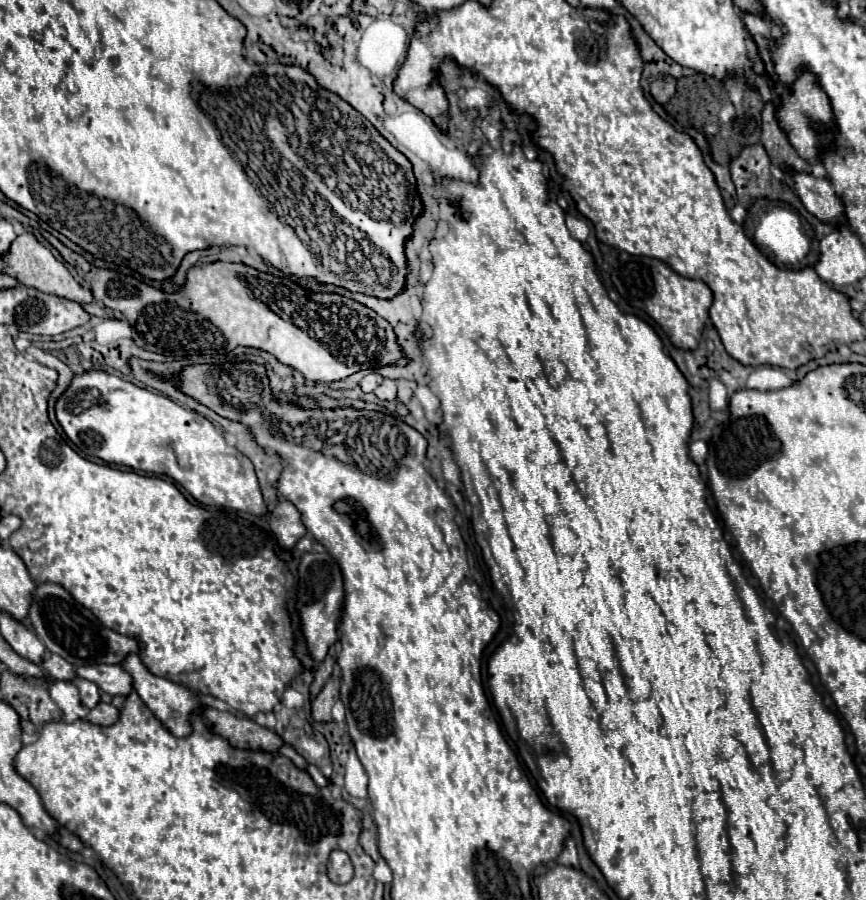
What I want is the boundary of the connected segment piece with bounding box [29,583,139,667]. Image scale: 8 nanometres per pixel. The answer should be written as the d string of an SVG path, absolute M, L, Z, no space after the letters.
M55 583L37 585L29 609L29 623L33 625L35 635L43 641L43 645L61 655L73 667L83 665L123 665L127 655L139 653L139 643L133 637L115 633L105 627L89 609L79 605L67 589Z

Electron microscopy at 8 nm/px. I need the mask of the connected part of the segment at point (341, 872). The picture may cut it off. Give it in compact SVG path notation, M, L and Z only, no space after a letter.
M333 851L327 863L327 871L329 871L329 879L335 883L347 883L353 877L353 865L351 859L345 851Z

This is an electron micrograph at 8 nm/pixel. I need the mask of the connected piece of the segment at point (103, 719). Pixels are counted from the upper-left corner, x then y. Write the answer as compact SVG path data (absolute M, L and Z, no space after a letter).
M97 703L97 707L93 707L89 713L87 713L87 721L91 723L97 723L97 725L113 725L117 719L119 719L121 711L113 705L107 705L107 703Z

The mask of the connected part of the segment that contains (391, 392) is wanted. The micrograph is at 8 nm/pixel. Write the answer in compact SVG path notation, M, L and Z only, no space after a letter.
M383 379L383 383L375 389L375 395L379 399L395 399L397 397L397 387L393 379Z

